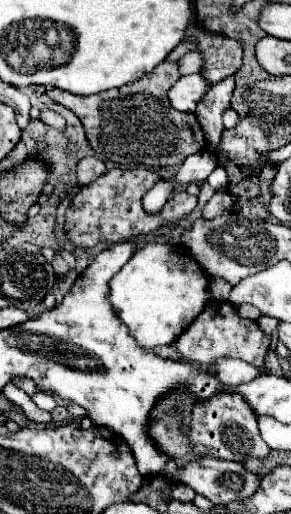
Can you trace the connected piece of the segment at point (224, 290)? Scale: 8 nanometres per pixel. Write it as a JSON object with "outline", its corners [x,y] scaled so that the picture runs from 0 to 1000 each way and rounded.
{"outline":[[[735,539],[722,562],[729,562],[729,578],[735,578],[735,582],[770,582],[770,586],[784,586],[784,574],[790,574],[797,554],[790,554],[784,547],[770,547],[763,539]]]}

